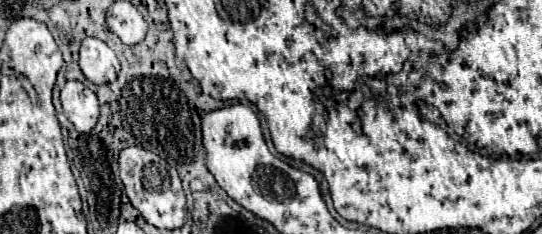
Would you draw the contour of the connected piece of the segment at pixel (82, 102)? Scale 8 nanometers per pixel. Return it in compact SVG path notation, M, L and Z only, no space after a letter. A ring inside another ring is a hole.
M66 81L60 91L62 111L80 133L90 133L98 121L98 99L92 89L80 81Z

